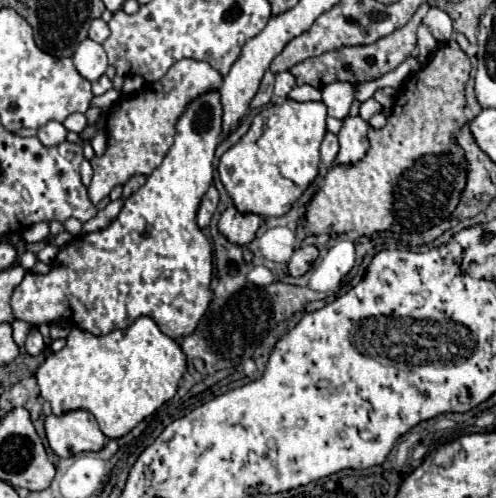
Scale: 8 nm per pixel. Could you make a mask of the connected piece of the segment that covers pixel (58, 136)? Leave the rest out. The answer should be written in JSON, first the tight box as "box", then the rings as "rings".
{"box":[37,122,67,146],"rings":[[[61,122],[45,124],[43,128],[39,128],[39,134],[37,134],[37,138],[41,140],[43,146],[57,146],[57,144],[65,142],[65,136],[67,136],[67,130]]]}

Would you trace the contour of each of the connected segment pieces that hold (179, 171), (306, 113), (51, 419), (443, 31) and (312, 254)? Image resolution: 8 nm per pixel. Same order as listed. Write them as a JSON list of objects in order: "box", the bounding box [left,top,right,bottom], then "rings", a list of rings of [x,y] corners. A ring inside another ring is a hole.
[{"box":[11,92,223,340],"rings":[[[207,92],[193,100],[177,122],[173,148],[165,156],[163,164],[147,178],[145,186],[125,200],[119,216],[105,230],[75,236],[65,248],[61,248],[47,274],[27,272],[11,294],[13,316],[35,326],[65,320],[69,326],[77,326],[79,330],[95,336],[129,328],[141,316],[153,318],[161,332],[173,340],[181,340],[183,336],[195,332],[211,304],[213,276],[213,250],[207,236],[197,226],[195,216],[201,198],[213,182],[213,156],[217,144],[221,142],[221,114],[223,108],[219,92]]]},{"box":[217,98,327,218],"rings":[[[289,98],[283,104],[263,108],[253,118],[249,132],[221,156],[217,168],[219,178],[239,212],[279,218],[291,210],[293,202],[319,174],[319,146],[327,132],[325,118],[327,108],[323,102],[295,102]]]},{"box":[45,410,107,458],"rings":[[[73,410],[61,416],[49,414],[45,430],[49,446],[59,458],[69,458],[81,452],[99,452],[107,442],[95,416],[87,410]]]},{"box":[423,8,453,42],"rings":[[[429,8],[429,14],[425,16],[423,24],[429,26],[431,34],[435,36],[435,40],[439,42],[447,42],[453,36],[453,26],[451,26],[451,18],[439,10],[439,8]]]},{"box":[289,246,319,276],"rings":[[[301,246],[295,250],[291,262],[289,262],[289,274],[291,276],[303,276],[319,256],[319,250],[315,246]]]}]

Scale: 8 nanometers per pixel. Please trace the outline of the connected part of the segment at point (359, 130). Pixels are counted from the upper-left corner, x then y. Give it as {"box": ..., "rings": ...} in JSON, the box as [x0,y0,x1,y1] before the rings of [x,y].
{"box":[335,116,369,164],"rings":[[[347,116],[343,120],[343,128],[339,132],[339,154],[335,158],[335,164],[353,164],[361,160],[369,148],[369,138],[367,138],[369,124],[361,116]]]}

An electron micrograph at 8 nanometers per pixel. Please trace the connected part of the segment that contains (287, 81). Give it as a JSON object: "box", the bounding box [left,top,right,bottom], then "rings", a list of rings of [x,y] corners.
{"box":[275,72,295,98],"rings":[[[281,72],[275,76],[275,96],[287,98],[287,94],[293,86],[295,86],[295,78],[291,72]]]}

